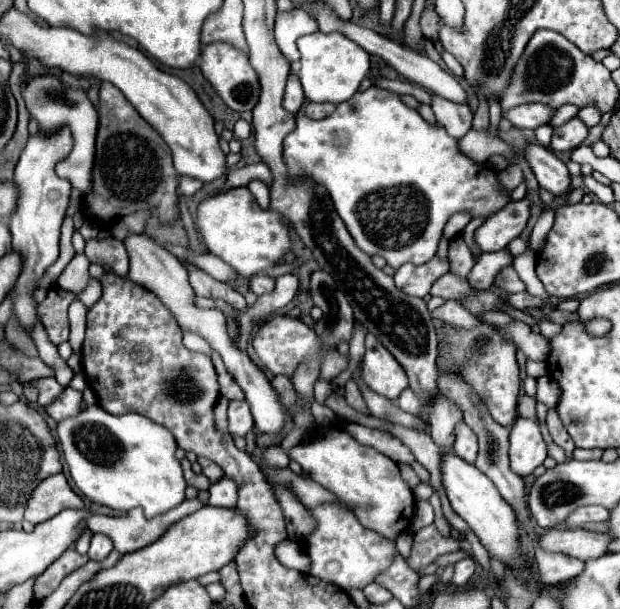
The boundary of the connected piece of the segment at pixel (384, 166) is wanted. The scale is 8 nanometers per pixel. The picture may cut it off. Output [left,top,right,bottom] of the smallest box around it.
[284,87,510,269]

